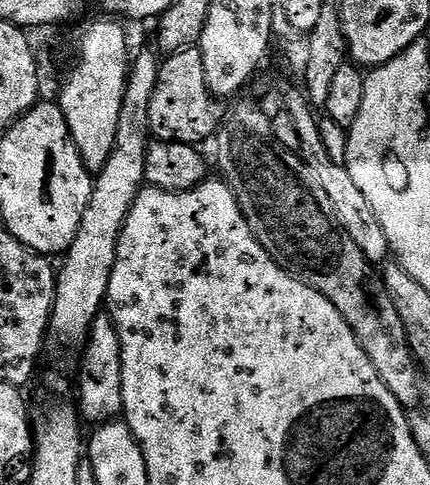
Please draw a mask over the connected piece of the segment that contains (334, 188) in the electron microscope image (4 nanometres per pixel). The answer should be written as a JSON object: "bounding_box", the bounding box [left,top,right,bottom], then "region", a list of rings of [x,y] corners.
{"bounding_box":[299,124,390,263],"region":[[[320,124],[309,125],[309,129],[301,129],[299,139],[301,140],[299,152],[301,160],[312,171],[313,178],[317,180],[319,187],[323,187],[323,191],[327,191],[327,199],[331,199],[331,207],[335,211],[339,223],[347,231],[347,235],[351,235],[355,247],[359,247],[359,251],[363,251],[363,255],[370,263],[390,260],[387,235],[383,232],[383,223],[379,223],[379,215],[375,215],[375,207],[371,207],[371,203],[364,197],[363,191],[359,191],[359,186],[355,183],[355,179],[351,179],[348,169],[344,165],[335,163],[335,159],[331,159],[331,155],[327,155],[327,147],[323,147]]]}

